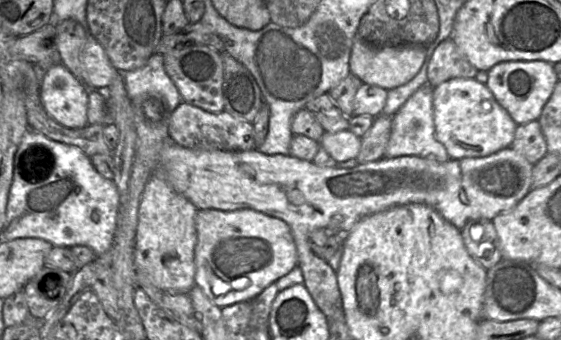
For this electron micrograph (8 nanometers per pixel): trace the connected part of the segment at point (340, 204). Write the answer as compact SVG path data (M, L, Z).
M171 139L168 140L160 154L159 154L159 163L157 168L155 169L154 174L157 172L162 172L164 174L164 178L170 184L170 186L179 194L184 196L190 202L192 202L198 210L204 209L214 209L220 211L236 211L242 209L251 209L261 213L264 213L269 216L276 217L282 221L284 221L291 229L295 245L297 251L297 265L301 269L303 277L304 277L304 285L311 295L312 299L318 306L318 308L322 311L325 317L328 320L331 320L334 316L339 316L343 312L342 306L342 298L340 294L340 290L337 284L337 273L332 270L332 268L328 265L328 263L316 256L309 244L308 244L308 236L315 229L323 229L329 234L347 234L361 219L364 217L384 211L394 206L406 205L410 203L421 203L426 204L433 209L435 209L445 220L453 224L459 230L463 229L468 222L474 222L479 220L493 220L497 215L507 212L514 208L532 189L532 170L533 166L527 159L521 154L517 153L511 147L507 147L502 149L494 154L491 154L486 157L469 157L462 159L449 159L445 162L439 162L435 159L424 158L418 156L401 156L401 157L393 157L387 158L384 157L381 160L357 164L352 168L329 168L329 167L319 167L315 165L313 162L308 162L305 160L298 159L293 156L287 155L266 155L258 151L257 149L249 150L249 151L223 151L223 150L192 150L188 148L181 147L174 143Z

